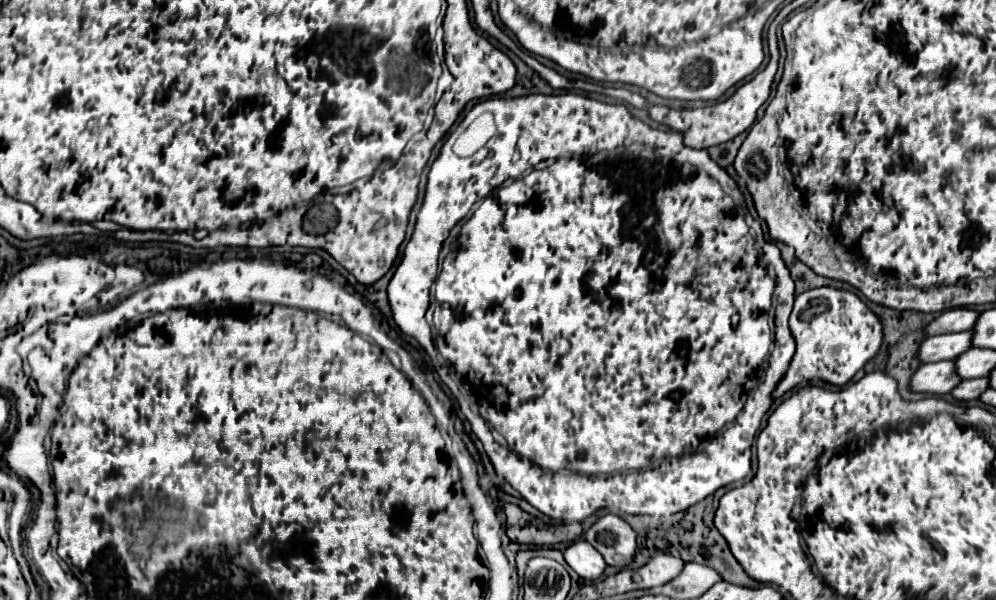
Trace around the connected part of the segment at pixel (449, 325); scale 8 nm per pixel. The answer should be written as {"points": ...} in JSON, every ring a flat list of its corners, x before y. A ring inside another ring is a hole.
{"points":[[566,92,566,94,556,94,556,96,546,96,546,94,528,94,528,96,518,96,518,98,488,98,488,100,484,100,484,102,478,102,478,104,476,104,476,106,474,106,474,108,472,108,472,110,470,110,470,112,468,112,468,114,466,114,466,116,464,116,464,120,462,120,462,122,460,122,460,124,458,124,458,126,456,126,456,128,454,128,454,130,452,130,452,132,450,132,450,134,448,134,448,138,446,138,446,142,444,142,444,144,442,144,442,148,440,148,440,154,438,154,438,158,436,158,436,160,434,160,434,162,432,162,432,166,430,166,430,172,428,172,428,184,426,184,426,194,424,194,424,202,422,202,422,208,420,208,420,212,418,212,418,216,416,216,416,226,414,226,414,232,412,232,412,236,410,236,410,240,408,240,408,242,406,242,406,248,404,248,404,254,402,254,402,260,400,260,400,264,398,264,398,266,396,266,396,272,394,272,394,276,392,276,392,280,390,280,390,284,388,284,388,300,390,300,390,308,392,308,392,316,394,316,394,322,396,322,396,324,398,324,398,328,400,328,400,330,402,330,402,332,404,332,404,334,408,334,408,336,412,336,412,338,416,338,416,340,418,340,418,344,420,344,420,346,422,346,422,348,424,348,424,351,425,351,425,352,426,352,426,354,428,354,428,356,430,356,430,360,432,360,432,364,434,364,434,368,436,368,436,372,438,372,438,374,440,374,440,380,442,380,442,382,444,382,444,384,446,384,446,386,448,386,448,388,450,388,450,392,452,392,452,394,454,394,454,398,456,398,456,400,458,400,458,404,460,404,460,410,462,410,462,412,464,412,464,416,466,416,466,418,468,418,468,422,470,422,470,426,472,426,472,432,474,432,474,434,476,434,476,436,478,436,478,438,480,438,480,442,482,442,482,444,484,444,484,450,486,450,486,454,488,454,488,458,490,458,490,462,492,462,492,466,494,466,494,470,496,470,496,474,498,474,498,476,502,476,502,478,504,478,504,480,506,480,506,482,508,482,508,484,510,484,510,486,512,486,512,488,514,488,514,490,518,490,518,492,520,492,520,496,522,496,522,498,524,498,524,500,526,500,526,502,528,502,528,504,532,504,532,506,534,506,534,508,538,508,538,510,540,510,540,512,542,512,542,514,546,514,546,516,550,516,550,518,554,518,554,520,562,520,562,522,584,522,584,520,586,520,586,518,588,518,588,516,592,516,592,514,594,514,594,512,596,512,596,510,600,510,600,508,607,508,607,509,608,509,608,510,612,510,612,512,613,512,613,511,614,511,614,512,618,512,618,515,622,515,622,514,623,514,623,519,624,519,624,520,625,520,625,521,626,521,626,522,628,522,628,520,630,520,630,518,632,518,632,516,640,516,640,518,644,518,644,516,646,516,646,518,647,518,647,517,650,517,650,516,670,516,670,514,678,514,678,512,684,512,684,510,688,510,688,508,690,508,690,506,694,506,694,504,696,504,696,502,700,502,700,500,704,500,704,498,706,498,706,496,710,496,710,494,714,494,714,492,716,492,716,490,718,490,718,488,722,488,722,486,728,486,728,484,734,484,734,482,738,482,738,480,742,480,742,478,744,478,744,476,746,476,746,474,748,474,748,472,750,472,750,470,752,470,752,442,754,442,754,436,756,436,756,430,758,430,758,428,760,428,760,422,762,422,762,418,764,418,764,414,766,414,766,412,768,412,768,408,770,408,770,406,772,406,772,402,774,402,774,398,772,398,772,392,774,392,774,390,776,390,776,386,778,386,778,382,780,382,780,380,782,380,782,378,784,378,784,372,786,372,786,370,788,370,788,366,790,366,790,362,792,362,792,356,794,356,794,350,796,350,796,348,794,348,794,346,796,346,796,344,794,344,794,338,792,338,792,334,790,334,790,328,789,328,789,316,790,316,790,314,791,314,791,312,792,312,792,309,793,309,793,304,794,304,794,299,795,299,795,293,794,293,794,289,795,289,795,284,794,284,794,281,793,281,793,279,792,279,792,278,791,278,791,277,790,277,790,272,788,272,788,268,786,268,786,264,784,264,784,262,782,262,782,258,780,258,780,254,776,254,776,250,770,250,770,252,762,252,762,258,764,258,764,262,768,262,768,264,770,264,770,266,772,266,772,268,774,268,774,274,776,274,776,282,774,282,774,280,772,280,772,278,770,278,770,276,768,276,768,272,766,272,766,268,760,268,760,266,758,266,758,260,760,260,760,258,758,258,758,250,756,250,756,246,754,246,754,236,752,236,752,234,750,234,750,230,748,230,748,226,746,226,746,222,744,222,744,216,742,216,742,214,740,214,740,210,736,210,736,202,734,202,734,198,732,198,732,196,728,196,728,194,726,194,726,192,724,192,724,190,722,190,722,186,720,186,720,184,718,184,718,180,722,180,722,178,726,178,726,176,728,176,728,174,726,174,726,172,724,172,724,170,722,170,722,168,720,168,720,166,718,166,718,164,716,164,716,162,714,162,714,160,712,160,712,158,710,158,710,154,708,154,708,150,696,150,696,148,688,148,688,146,684,146,684,136,682,136,682,134,680,134,680,132,672,132,672,130,670,130,670,132,666,132,666,130,656,130,656,128,650,128,650,126,648,126,648,124,644,124,644,122,642,122,642,120,638,120,638,118,634,118,634,116,632,116,632,114,630,114,630,112,628,112,628,108,626,108,626,106,624,106,624,104,604,104,604,102,598,102,598,100,592,100,592,98,586,98,586,96,584,96,584,95,581,95,581,94,572,94,572,92],[482,112,492,112,492,114,494,114,494,120,496,120,496,128,498,128,498,130,500,130,500,134,498,134,498,136,494,136,494,138,490,138,490,140,488,140,488,142,486,142,486,144,484,144,484,146,482,146,482,148,480,148,480,150,478,150,478,152,476,152,476,154,474,154,474,156,470,156,470,158,458,158,458,156,456,156,456,154,454,154,454,152,452,152,452,144,454,144,454,142,456,142,456,138,458,138,458,136,460,136,460,134,462,134,462,132,464,132,464,128,466,128,466,126,468,126,468,124,470,124,470,122,472,122,472,120,468,120,468,116,480,116,480,114,482,114],[594,146,616,146,616,148,614,148,614,150,602,150,602,152,596,152,596,154,594,154],[542,160,554,160,554,162,552,162,552,164,550,164,550,166,546,166,546,168,542,168,542,170,536,170,536,168,534,168,534,166,536,166,536,164,538,164,538,162,542,162],[508,178,514,178,514,182,512,182,512,184,510,184,510,186,502,186,502,184,504,184,504,182,506,182,506,180,508,180],[474,202,480,202,480,206,478,206,478,210,476,210,476,212,474,212,474,214,470,214,470,218,466,218,466,220,464,220,464,222,462,222,462,228,460,228,460,234,458,234,458,237,457,237,457,241,458,241,458,247,457,247,457,248,456,248,456,249,451,249,451,251,450,251,450,257,451,257,451,259,452,259,452,260,451,260,451,262,450,262,450,264,449,264,449,262,447,262,447,261,448,261,448,259,446,259,446,258,445,258,445,260,444,260,444,261,446,261,446,262,443,262,443,264,442,264,442,269,441,269,441,272,440,272,440,274,439,274,439,275,440,275,440,276,438,276,438,278,437,278,437,279,436,279,436,280,435,280,435,282,434,282,434,278,436,278,436,268,438,268,438,252,440,252,440,246,442,246,442,242,444,242,444,240,446,240,446,236,448,236,448,232,450,232,450,230,452,230,452,228,454,228,454,224,458,224,458,222,460,222,460,220,462,220,462,218,464,218,464,216,466,216,466,214,468,214,468,212,470,212,470,208,472,208,472,204,474,204],[772,294,774,294,774,298,776,298,776,300,778,300,778,302,776,302,776,334,774,334,774,350,772,350,772,352,770,352,770,356,768,356,768,350,770,350,770,344,772,344,772,332,770,332,770,326,768,326,768,312,770,312,770,306,772,306],[730,422,732,422,732,430,722,430,722,428,724,428,724,426,726,426,726,424,730,424]]}

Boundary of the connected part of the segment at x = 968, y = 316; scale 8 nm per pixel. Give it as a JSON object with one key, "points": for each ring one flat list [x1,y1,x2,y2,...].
{"points":[[954,308,954,310,946,310,944,314,940,314,930,328,926,328,928,336,934,334,944,334,944,332,962,332,962,330,970,330,974,328,976,320,978,320,980,312,972,310,972,308]]}

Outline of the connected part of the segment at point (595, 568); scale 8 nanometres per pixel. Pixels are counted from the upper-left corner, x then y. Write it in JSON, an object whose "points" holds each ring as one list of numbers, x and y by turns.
{"points":[[578,540,570,544,564,550,564,558,570,564,570,568,586,580,598,580,606,570,606,562,602,560,602,554,598,554,596,548,590,546,586,540]]}

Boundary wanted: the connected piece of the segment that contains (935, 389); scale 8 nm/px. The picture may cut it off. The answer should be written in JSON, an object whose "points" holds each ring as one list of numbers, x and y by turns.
{"points":[[942,360,942,362,930,362,922,364,918,372,912,376,912,390,914,392,928,392,934,396,950,394,952,388,960,384,960,376,956,372,954,360]]}

